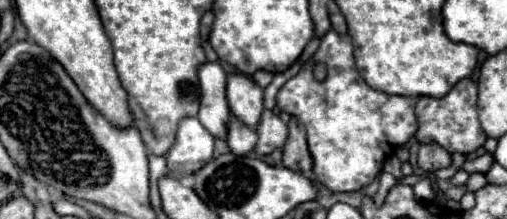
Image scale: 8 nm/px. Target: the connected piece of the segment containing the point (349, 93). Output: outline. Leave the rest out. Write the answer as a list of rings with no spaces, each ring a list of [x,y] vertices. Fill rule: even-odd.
[[[329,30],[321,38],[313,60],[277,94],[277,106],[307,128],[307,142],[315,160],[315,180],[333,192],[361,190],[381,174],[385,158],[417,132],[415,104],[415,98],[369,88],[355,68],[351,38],[339,36],[335,30]],[[317,62],[327,66],[327,78],[323,82],[313,76],[313,64]]]

